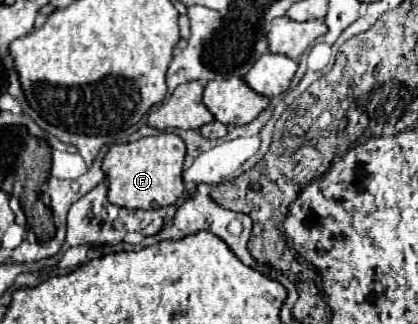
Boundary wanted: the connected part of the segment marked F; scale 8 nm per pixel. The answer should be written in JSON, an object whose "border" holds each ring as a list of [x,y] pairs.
{"border":[[[158,134],[150,138],[140,138],[136,142],[114,144],[108,148],[102,170],[108,178],[108,202],[124,208],[162,208],[174,204],[182,192],[182,164],[184,164],[186,146],[176,134]]]}

